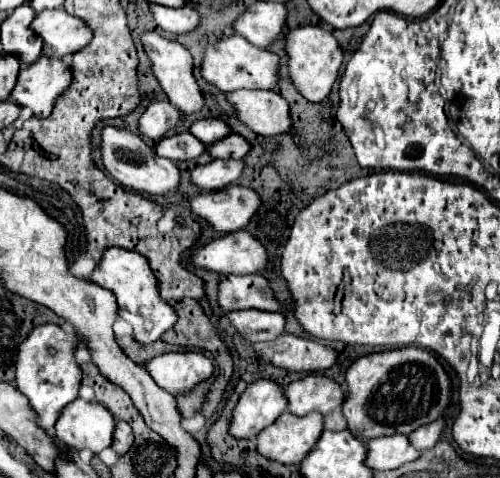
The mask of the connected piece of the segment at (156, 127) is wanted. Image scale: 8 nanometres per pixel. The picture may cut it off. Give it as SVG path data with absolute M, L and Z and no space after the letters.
M152 102L146 112L140 116L140 132L152 140L158 140L168 134L170 126L176 126L182 118L182 112L170 102Z

